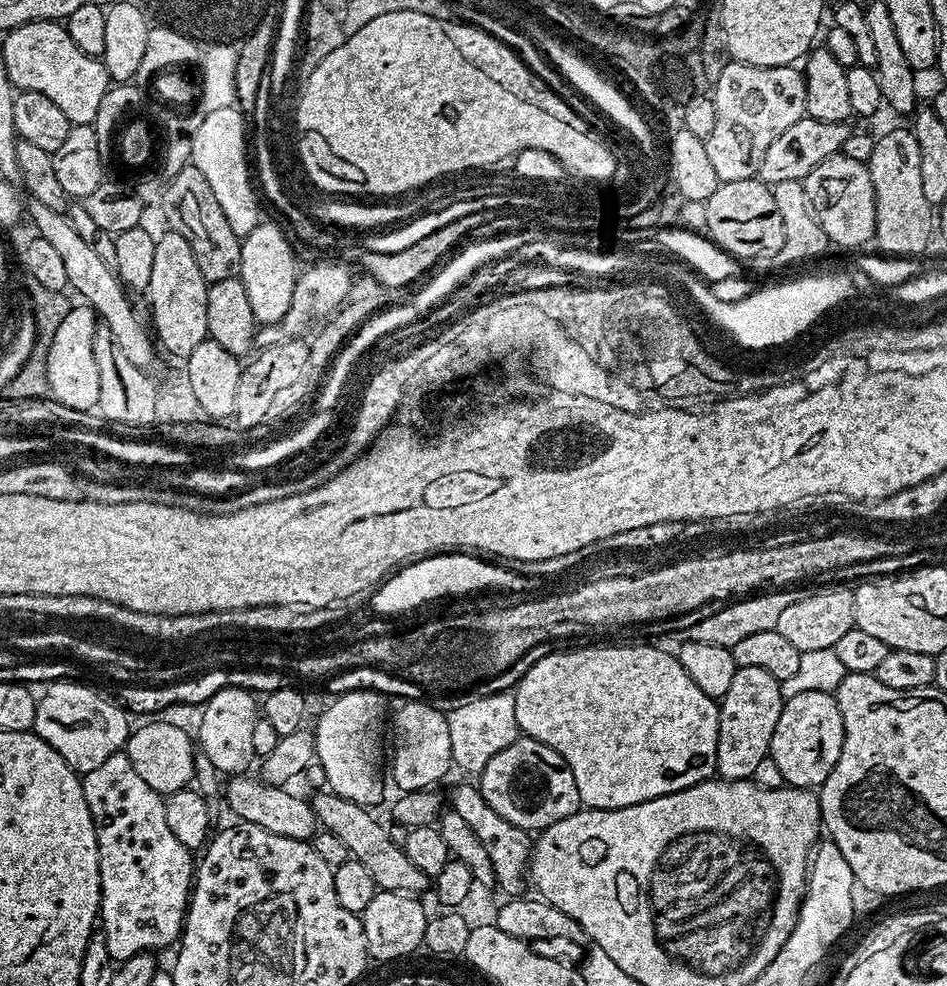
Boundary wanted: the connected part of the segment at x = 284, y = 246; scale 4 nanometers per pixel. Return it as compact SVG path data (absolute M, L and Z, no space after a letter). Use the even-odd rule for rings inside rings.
M261 222L254 230L250 230L248 236L243 237L240 245L238 278L246 286L250 310L254 310L254 318L260 326L280 324L283 316L290 310L291 295L294 294L298 277L296 256L292 253L293 241L286 235L285 229L281 228L276 224Z

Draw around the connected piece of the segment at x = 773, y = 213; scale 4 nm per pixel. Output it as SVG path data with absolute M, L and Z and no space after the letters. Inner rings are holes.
M759 178L720 183L706 201L706 222L706 232L713 243L744 262L755 256L771 257L784 241L782 214L778 214L771 187Z

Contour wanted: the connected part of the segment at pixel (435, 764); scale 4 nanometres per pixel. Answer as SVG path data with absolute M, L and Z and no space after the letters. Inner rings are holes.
M404 704L401 706L400 709L396 712L396 717L391 717L390 720L390 730L392 726L392 732L396 735L396 749L392 752L392 780L394 783L400 787L399 791L401 793L406 792L423 792L425 790L431 789L433 786L436 786L436 783L439 782L440 779L443 778L444 775L447 774L448 771L453 771L454 765L452 761L452 754L451 754L451 746L450 746L450 727L447 726L448 717L442 711L439 712L438 709L435 708L432 704Z

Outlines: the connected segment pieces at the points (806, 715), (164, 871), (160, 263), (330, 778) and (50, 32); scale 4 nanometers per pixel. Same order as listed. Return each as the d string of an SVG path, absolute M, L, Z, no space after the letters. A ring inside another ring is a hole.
M806 690L806 694L794 694L787 697L782 706L782 714L778 714L778 726L774 726L770 759L778 770L782 770L782 778L785 785L793 788L819 789L826 782L830 770L838 762L842 754L842 742L844 741L844 723L842 722L842 710L838 710L838 702L831 692L819 692L818 690Z
M127 751L110 754L102 766L83 773L82 783L86 806L92 815L98 862L100 863L100 914L99 927L106 938L106 950L113 962L123 962L155 953L155 948L168 948L177 943L184 930L184 917L188 911L190 893L194 887L194 856L182 846L166 822L164 796L156 792L138 775Z
M168 230L157 239L154 250L154 270L150 273L150 282L146 295L152 299L152 324L155 339L159 347L169 352L172 356L186 358L198 346L198 342L209 339L208 319L206 318L206 298L208 297L207 280L202 278L202 270L198 270L198 262L194 262L194 250L190 250L190 242L182 238L182 234Z
M352 690L336 699L318 718L313 729L316 762L323 768L329 791L367 808L382 800L380 778L382 728L386 726L386 702L372 690Z
M32 20L11 29L5 36L8 37L4 40L2 57L13 89L46 94L73 126L95 121L98 106L110 87L103 59L78 50L67 27L55 20Z

